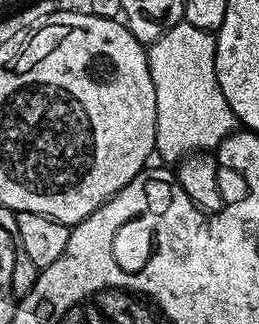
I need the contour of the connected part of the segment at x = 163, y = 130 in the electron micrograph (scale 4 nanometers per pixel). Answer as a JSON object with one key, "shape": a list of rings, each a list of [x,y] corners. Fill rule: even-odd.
{"shape":[[[184,19],[176,27],[172,27],[160,39],[149,46],[148,60],[152,87],[156,91],[156,139],[154,147],[157,156],[166,161],[177,163],[190,153],[205,153],[217,150],[217,145],[233,131],[236,118],[228,99],[224,99],[224,91],[220,91],[220,83],[216,79],[216,63],[214,62],[215,34],[208,29],[192,27]]]}

